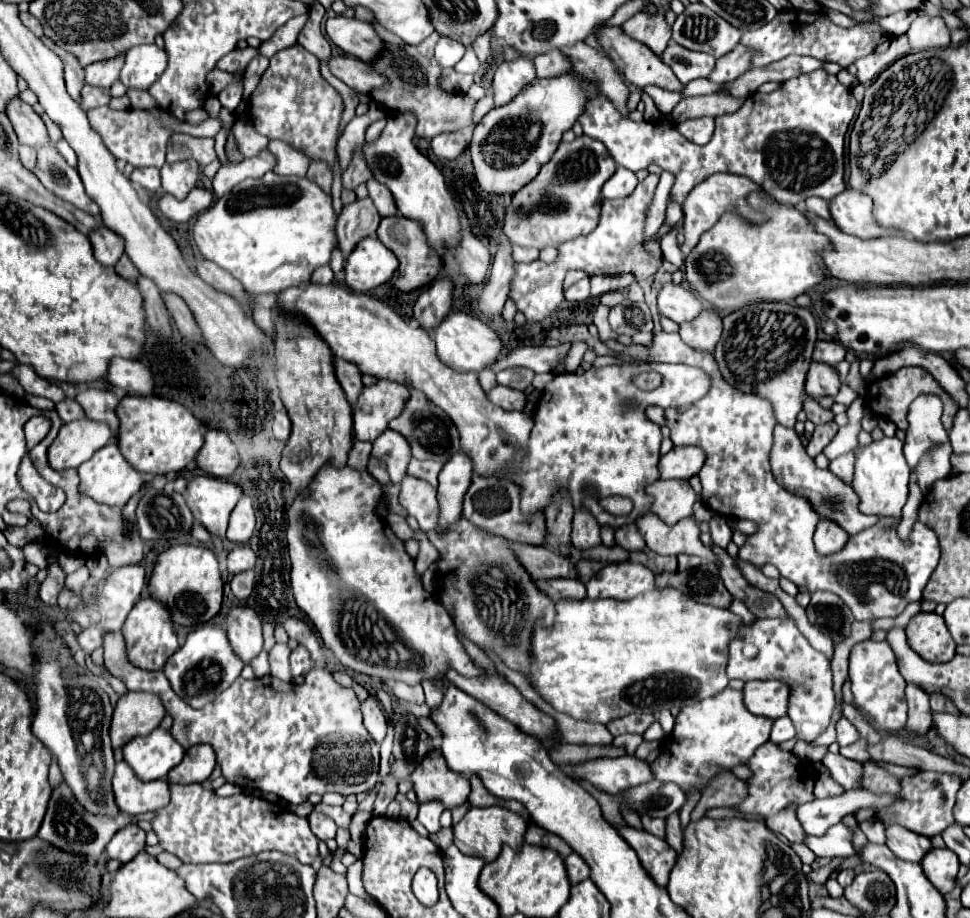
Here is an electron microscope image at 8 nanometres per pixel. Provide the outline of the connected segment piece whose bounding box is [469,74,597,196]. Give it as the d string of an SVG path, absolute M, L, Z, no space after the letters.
M561 74L527 84L507 106L489 110L473 130L469 154L479 188L487 194L515 194L529 184L541 166L557 150L561 136L569 130L591 94L597 94L589 82L577 74Z

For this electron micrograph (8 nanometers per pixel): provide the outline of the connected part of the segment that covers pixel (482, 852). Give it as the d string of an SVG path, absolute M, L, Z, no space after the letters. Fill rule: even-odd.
M487 806L487 808L471 808L465 818L453 826L455 832L455 846L467 856L479 856L485 862L493 862L503 844L519 850L523 846L523 836L527 830L527 822L517 814L503 806Z

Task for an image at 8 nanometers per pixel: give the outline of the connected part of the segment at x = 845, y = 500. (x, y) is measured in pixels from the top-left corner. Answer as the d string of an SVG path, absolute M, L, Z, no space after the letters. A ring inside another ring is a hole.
M775 424L773 448L771 448L771 468L773 468L773 476L777 478L777 482L785 490L809 498L809 502L813 504L815 512L821 518L835 520L843 530L847 530L847 534L857 534L859 530L865 530L865 528L871 528L873 524L877 524L879 518L865 516L863 512L859 512L859 508L857 508L859 498L851 486L841 482L833 472L819 470L815 466L813 458L807 456L805 448L801 444L801 438L797 436L797 432L793 428L785 428L781 424Z

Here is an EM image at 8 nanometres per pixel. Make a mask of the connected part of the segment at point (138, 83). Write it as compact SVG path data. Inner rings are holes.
M143 44L127 50L125 66L121 70L121 82L127 88L147 90L165 70L167 52L155 44Z

